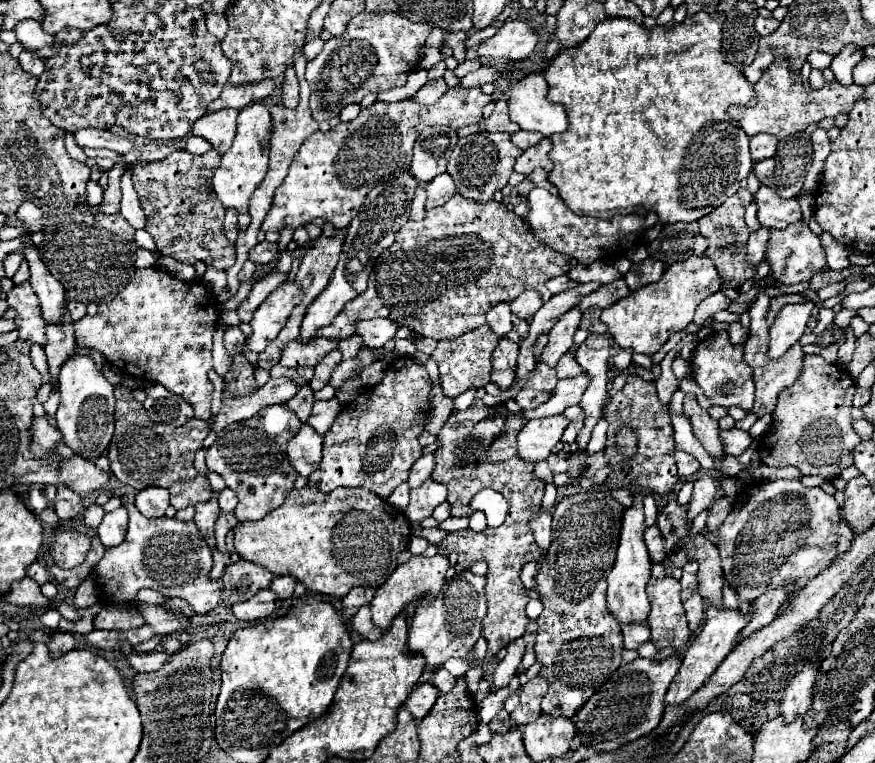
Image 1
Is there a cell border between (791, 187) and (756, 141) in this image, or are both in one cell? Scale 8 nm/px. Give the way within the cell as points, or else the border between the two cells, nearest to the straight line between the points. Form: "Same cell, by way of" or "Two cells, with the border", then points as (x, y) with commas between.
Two cells, with the border (753, 163), (760, 162), (760, 160), (765, 160), (766, 158), (772, 158), (772, 156), (775, 156), (779, 141)

